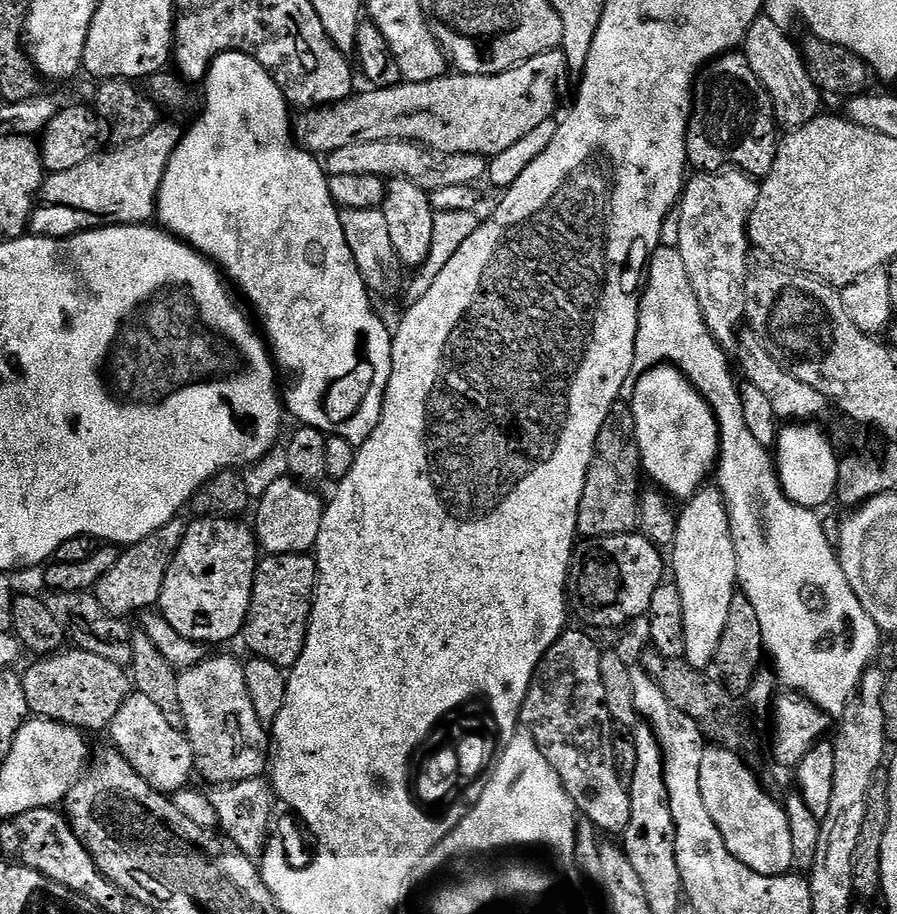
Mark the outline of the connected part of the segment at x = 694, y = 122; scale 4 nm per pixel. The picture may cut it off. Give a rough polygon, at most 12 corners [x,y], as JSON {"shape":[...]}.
{"shape":[[743,51],[692,89],[693,169],[763,178],[778,125]]}

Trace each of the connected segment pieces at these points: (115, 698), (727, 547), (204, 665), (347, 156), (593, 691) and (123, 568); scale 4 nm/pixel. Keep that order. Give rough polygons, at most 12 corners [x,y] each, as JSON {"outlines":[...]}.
{"outlines":[[[70,648],[21,680],[29,713],[107,731],[123,668]],[[719,487],[679,509],[670,576],[684,659],[707,669],[738,595]],[[209,655],[176,677],[208,784],[263,777],[270,736],[244,664]],[[409,140],[340,147],[328,176],[406,178],[426,193],[475,185],[487,159]],[[562,632],[518,715],[577,811],[632,811],[588,635]],[[166,522],[125,547],[94,587],[110,615],[159,605],[186,527]]]}

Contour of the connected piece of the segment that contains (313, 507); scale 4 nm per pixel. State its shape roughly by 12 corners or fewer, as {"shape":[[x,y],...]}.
{"shape":[[299,480],[274,482],[255,505],[269,556],[311,553],[325,501]]}

